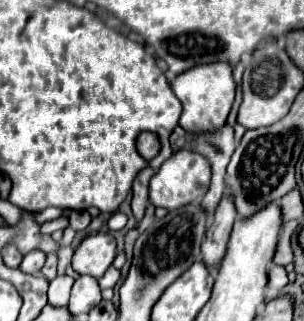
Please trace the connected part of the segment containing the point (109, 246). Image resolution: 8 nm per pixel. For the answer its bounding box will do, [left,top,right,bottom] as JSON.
[72,232,116,278]

